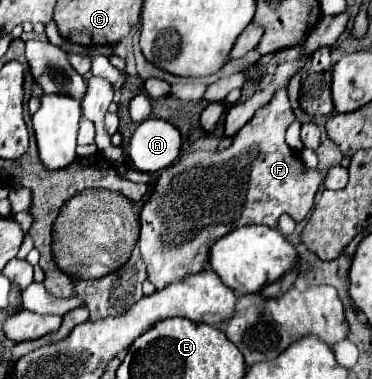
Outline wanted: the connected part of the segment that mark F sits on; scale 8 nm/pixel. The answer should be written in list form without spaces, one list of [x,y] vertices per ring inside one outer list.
[[[281,87],[275,91],[271,101],[263,105],[247,125],[239,129],[239,133],[233,137],[231,147],[215,153],[181,153],[181,157],[171,167],[163,169],[153,195],[141,211],[139,237],[139,249],[147,265],[149,281],[157,289],[171,285],[183,279],[185,275],[203,271],[203,265],[209,259],[209,249],[215,243],[215,239],[231,233],[237,227],[251,223],[275,227],[279,215],[283,213],[287,213],[295,223],[305,219],[305,215],[313,209],[313,199],[323,177],[317,169],[307,169],[299,155],[295,155],[295,151],[291,151],[285,143],[285,131],[293,121],[295,115],[289,107],[287,87]]]

